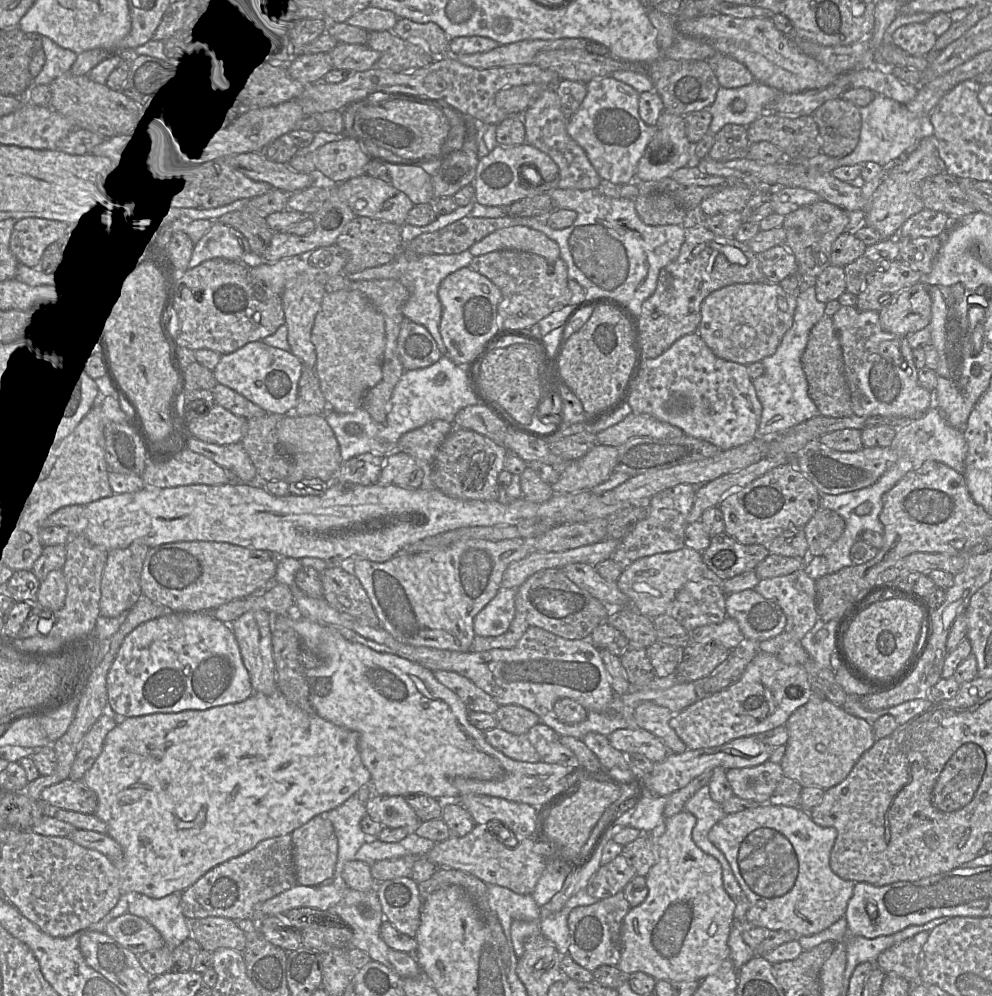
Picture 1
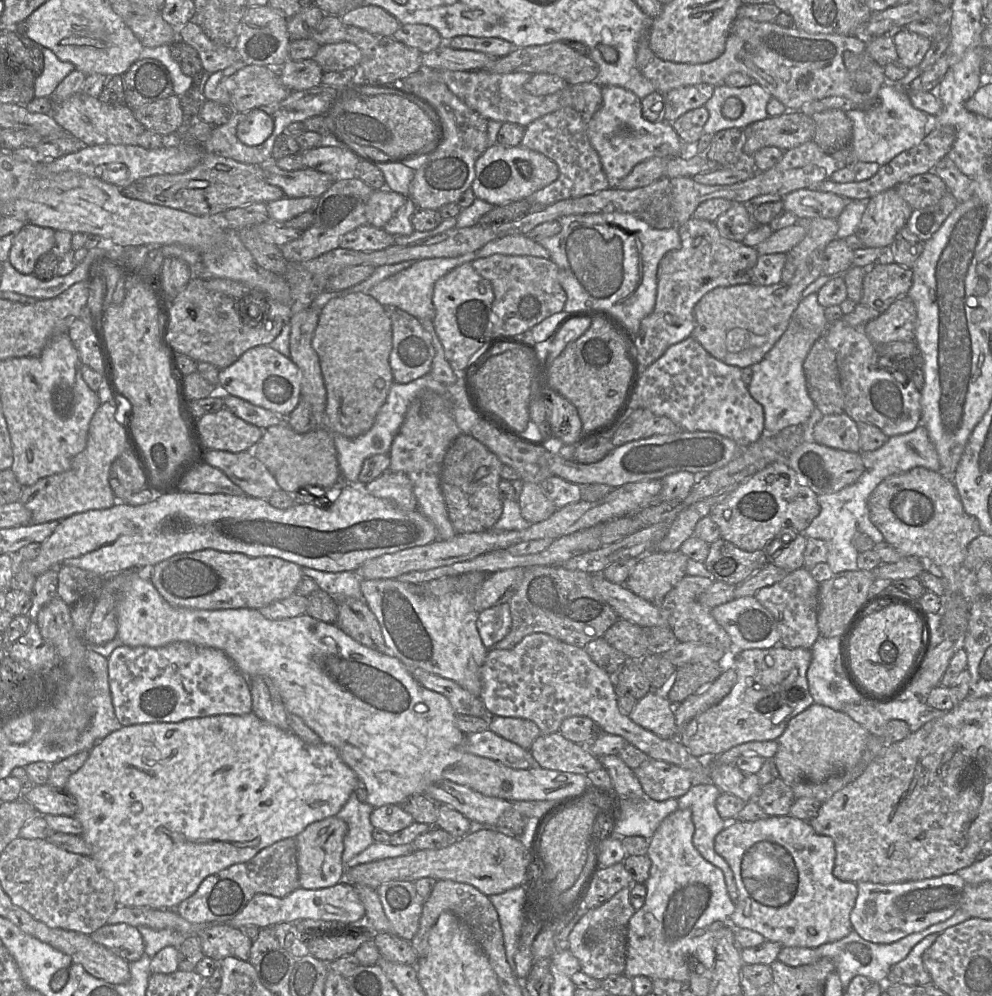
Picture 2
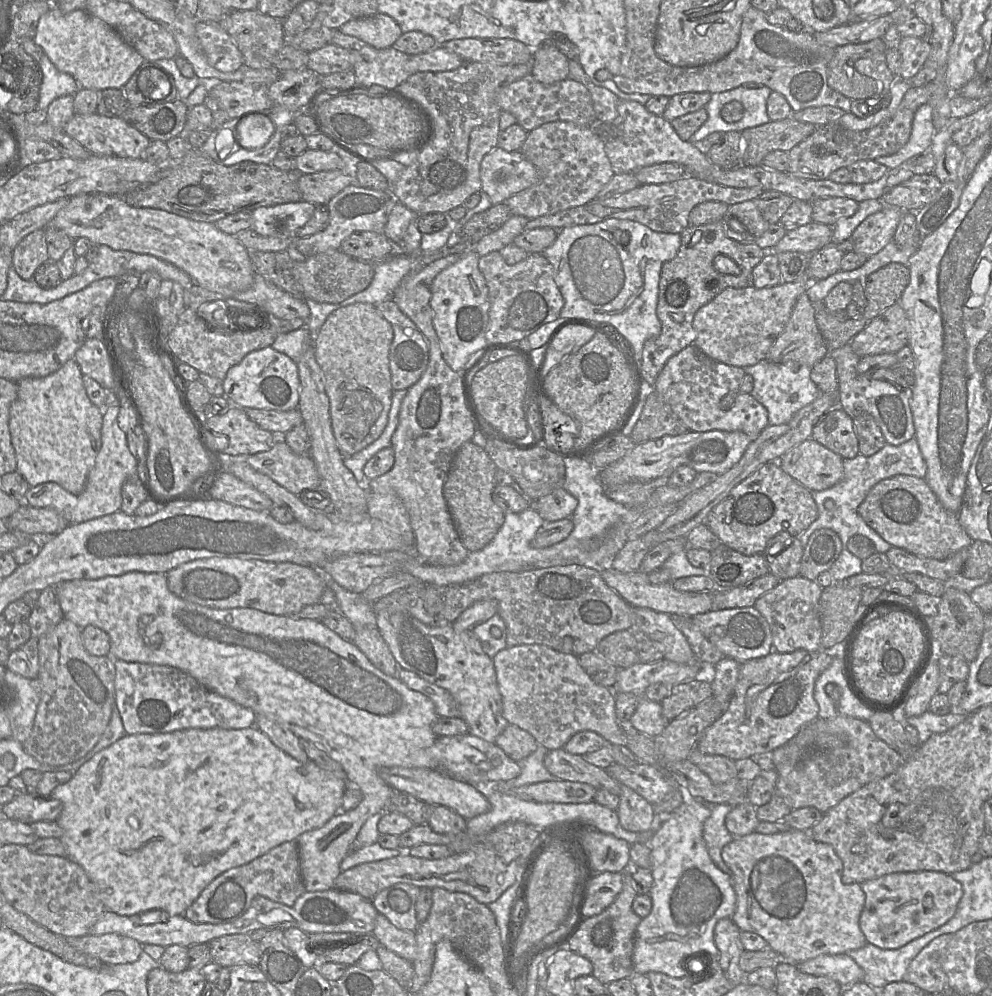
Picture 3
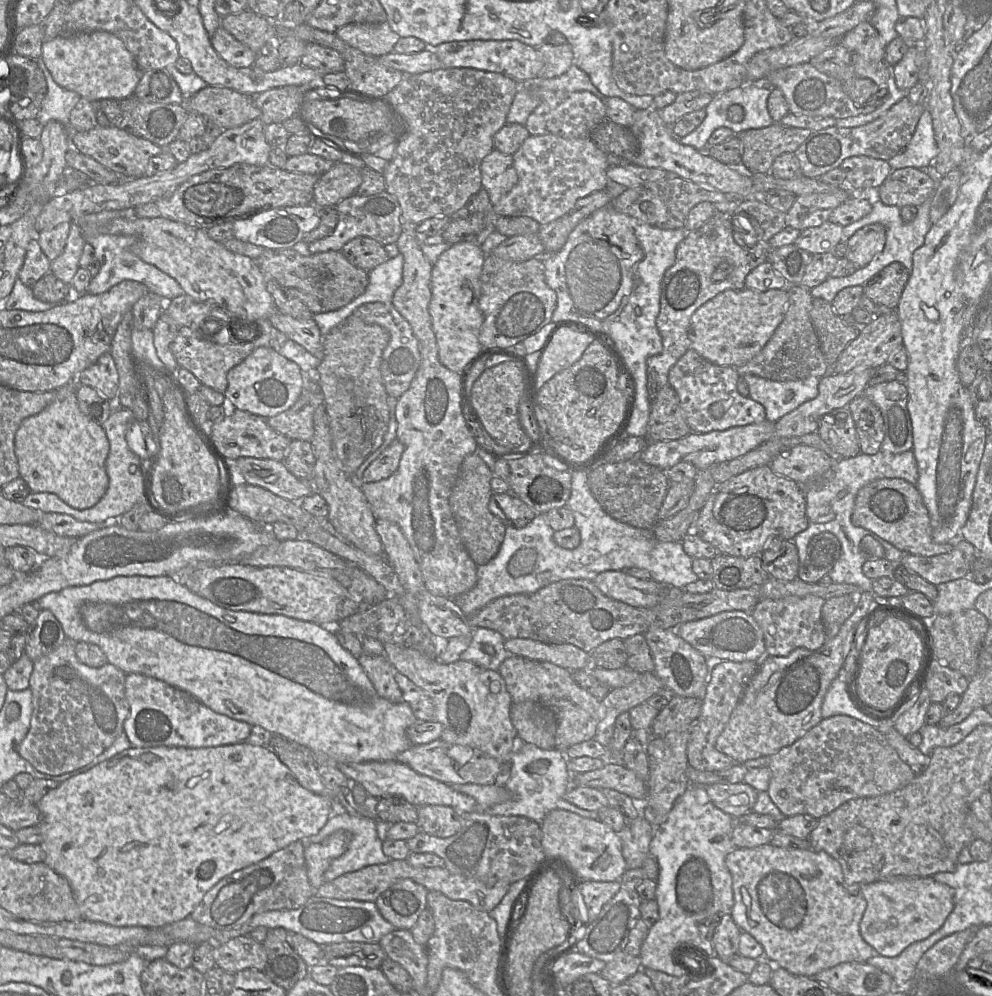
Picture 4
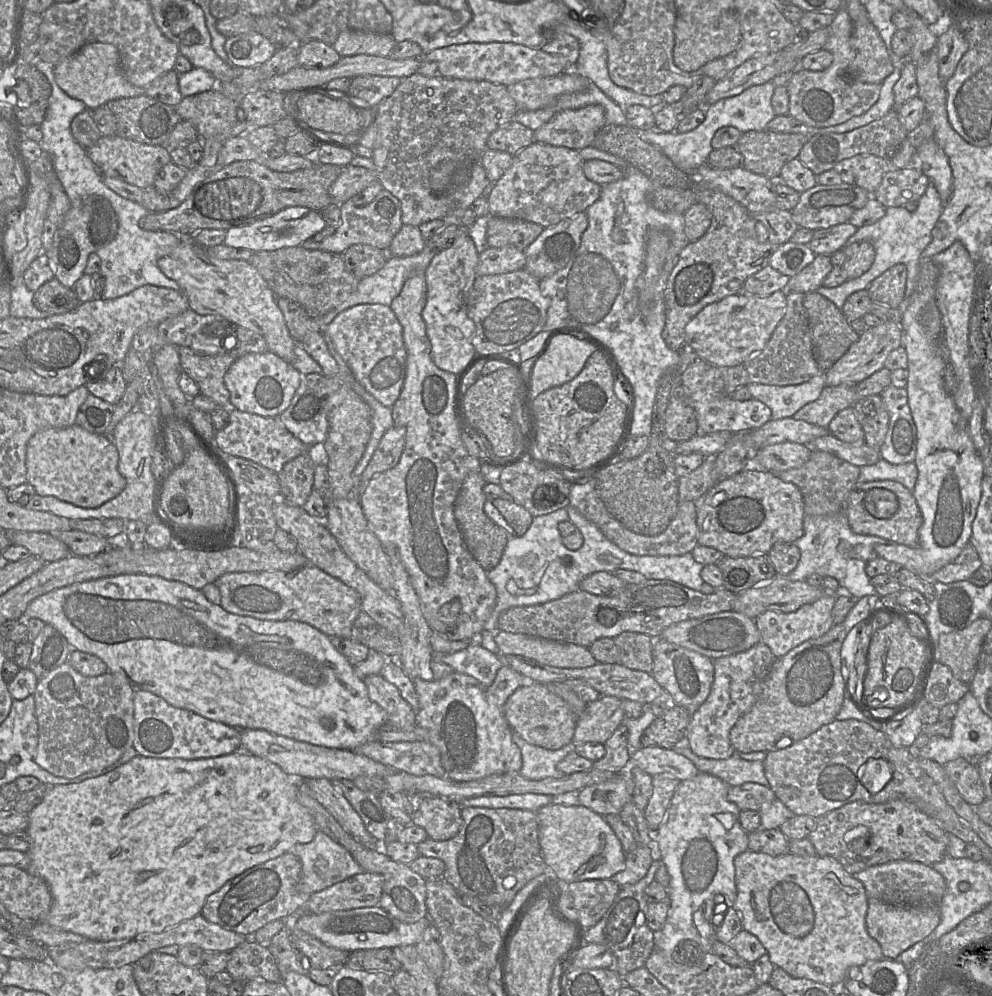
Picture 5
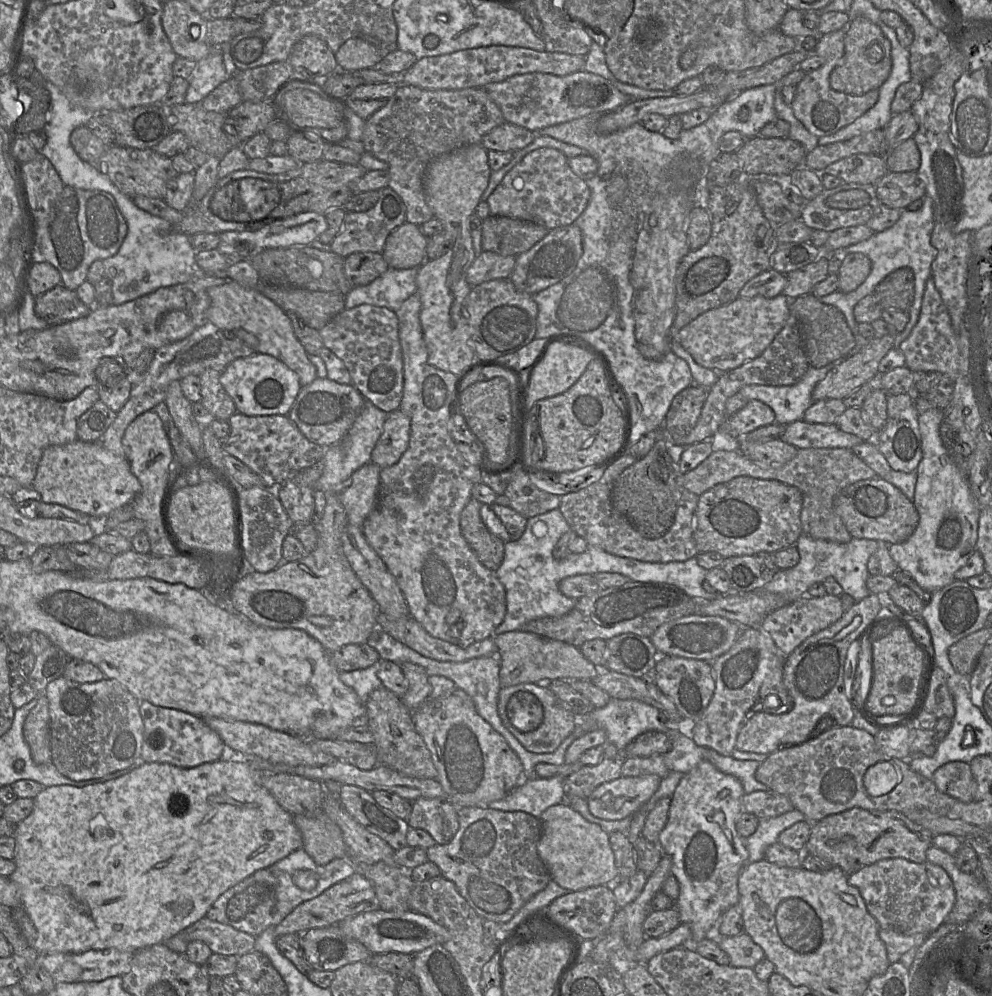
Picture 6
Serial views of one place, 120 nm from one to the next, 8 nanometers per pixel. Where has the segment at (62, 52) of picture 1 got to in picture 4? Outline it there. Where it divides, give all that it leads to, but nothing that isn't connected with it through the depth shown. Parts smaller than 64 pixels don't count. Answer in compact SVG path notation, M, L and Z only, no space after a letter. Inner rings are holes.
M42 57L36 60L47 82L47 93L36 119L43 126L49 121L57 121L61 123L68 133L70 149L72 133L74 132L70 123L70 113L80 100L81 96L76 92L59 86L54 81Z

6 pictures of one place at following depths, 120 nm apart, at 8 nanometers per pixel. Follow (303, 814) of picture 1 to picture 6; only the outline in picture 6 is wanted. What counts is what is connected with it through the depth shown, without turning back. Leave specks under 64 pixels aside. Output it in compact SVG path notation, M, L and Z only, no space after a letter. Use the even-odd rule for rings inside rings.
M225 756L192 768L181 768L168 763L143 763L116 779L81 788L69 785L44 787L34 798L32 813L16 825L12 834L15 839L13 861L16 868L9 878L20 891L20 905L11 910L28 944L39 954L80 954L109 948L137 952L164 944L166 940L205 917L211 905L227 889L257 870L269 868L291 852L302 848L302 835L294 823L293 815L282 808L262 785L262 775L241 758Z

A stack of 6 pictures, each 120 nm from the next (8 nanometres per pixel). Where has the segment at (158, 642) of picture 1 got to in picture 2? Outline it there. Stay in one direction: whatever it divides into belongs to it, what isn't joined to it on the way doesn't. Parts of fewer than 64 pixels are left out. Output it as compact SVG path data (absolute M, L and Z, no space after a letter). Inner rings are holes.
M189 642L158 648L120 645L108 658L108 681L115 715L122 726L252 712L249 681L229 657L221 650Z

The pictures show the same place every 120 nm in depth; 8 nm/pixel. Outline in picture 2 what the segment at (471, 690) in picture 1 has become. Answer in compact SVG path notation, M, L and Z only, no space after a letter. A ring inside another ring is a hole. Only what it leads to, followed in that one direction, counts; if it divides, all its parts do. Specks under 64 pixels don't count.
M407 668L414 679L428 690L445 696L456 715L488 718L489 713L479 697L472 695L456 682L420 668Z

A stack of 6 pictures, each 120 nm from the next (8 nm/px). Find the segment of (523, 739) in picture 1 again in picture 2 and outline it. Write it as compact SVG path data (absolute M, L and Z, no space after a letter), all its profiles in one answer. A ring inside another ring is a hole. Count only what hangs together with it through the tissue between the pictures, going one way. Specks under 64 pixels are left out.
M489 729L475 734L466 734L464 750L476 756L497 761L513 769L530 769L539 765L530 750L510 742Z

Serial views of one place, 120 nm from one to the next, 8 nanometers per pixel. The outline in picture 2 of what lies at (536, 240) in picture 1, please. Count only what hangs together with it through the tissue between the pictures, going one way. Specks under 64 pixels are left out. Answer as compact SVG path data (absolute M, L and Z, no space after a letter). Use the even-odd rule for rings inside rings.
M523 234L506 235L488 242L477 251L477 258L485 258L494 254L550 259L549 252L538 241Z

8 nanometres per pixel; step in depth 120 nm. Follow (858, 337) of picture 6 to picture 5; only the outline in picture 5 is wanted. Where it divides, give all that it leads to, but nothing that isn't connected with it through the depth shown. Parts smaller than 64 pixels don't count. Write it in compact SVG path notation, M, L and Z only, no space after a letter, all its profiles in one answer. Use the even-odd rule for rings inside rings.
M929 181L925 193L918 200L918 208L915 212L909 212L905 207L888 207L886 214L878 222L858 228L846 245L855 242L869 241L875 248L876 256L871 268L862 276L847 280L840 286L828 288L821 285L816 291L831 300L837 308L842 310L846 299L854 292L867 289L870 283L896 264L904 264L907 268L907 280L905 297L909 298L915 290L917 275L919 273L919 259L921 253L931 242L932 230L936 225L943 209L943 202L933 183Z

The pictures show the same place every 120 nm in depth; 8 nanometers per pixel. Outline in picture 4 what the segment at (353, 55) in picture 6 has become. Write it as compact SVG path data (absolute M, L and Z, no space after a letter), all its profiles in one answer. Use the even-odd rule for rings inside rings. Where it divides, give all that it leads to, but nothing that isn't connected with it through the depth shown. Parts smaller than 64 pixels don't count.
M353 23L340 27L336 35L350 46L363 53L379 57L393 51L400 39L389 23Z

